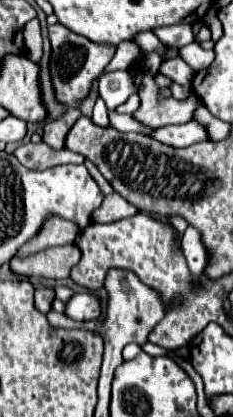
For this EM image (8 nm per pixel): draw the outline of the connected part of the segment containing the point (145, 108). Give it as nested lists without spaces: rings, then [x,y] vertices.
[[[148,67],[138,93],[142,93],[142,103],[132,115],[138,123],[148,129],[158,129],[174,123],[188,123],[198,107],[198,97],[192,95],[186,101],[176,101],[174,97],[160,97],[160,87],[154,81],[156,67]]]

